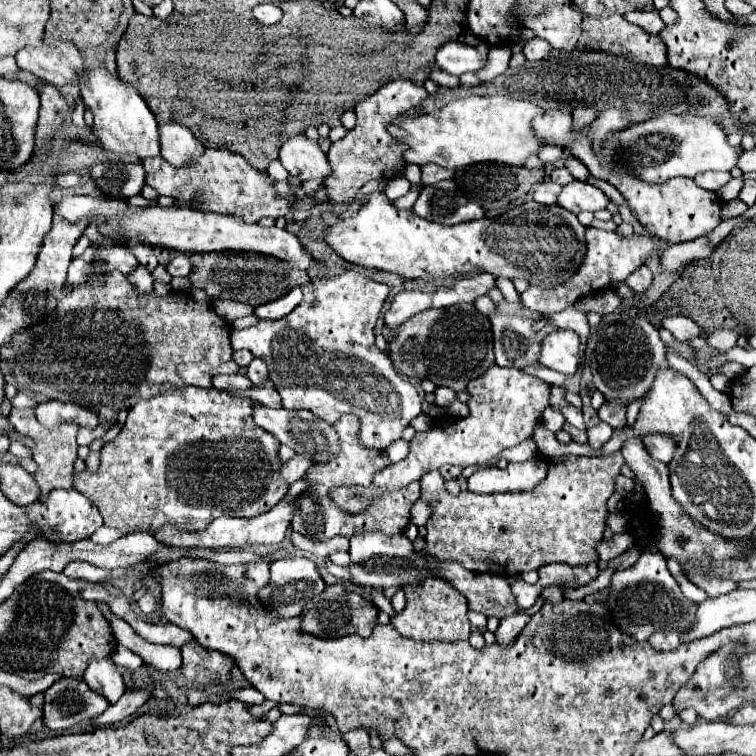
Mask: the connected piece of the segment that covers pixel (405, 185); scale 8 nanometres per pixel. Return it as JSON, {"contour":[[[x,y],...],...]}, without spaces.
{"contour":[[[398,177],[397,179],[389,180],[384,190],[386,196],[394,201],[404,196],[411,189],[411,183],[405,177]]]}

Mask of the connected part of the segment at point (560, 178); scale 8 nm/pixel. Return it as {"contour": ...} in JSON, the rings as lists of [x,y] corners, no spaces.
{"contour":[[[556,165],[556,167],[554,167],[554,171],[550,173],[550,179],[552,179],[554,183],[566,185],[566,183],[570,183],[574,177],[568,173],[568,169],[566,169],[564,165]]]}

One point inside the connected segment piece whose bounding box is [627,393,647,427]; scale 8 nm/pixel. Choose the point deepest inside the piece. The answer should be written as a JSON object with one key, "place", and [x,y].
{"place":[633,409]}

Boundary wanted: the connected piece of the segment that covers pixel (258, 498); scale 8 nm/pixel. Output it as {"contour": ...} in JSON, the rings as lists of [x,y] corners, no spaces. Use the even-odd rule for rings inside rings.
{"contour":[[[186,387],[186,389],[168,391],[164,395],[156,395],[152,399],[142,399],[128,411],[126,423],[122,425],[118,437],[102,447],[102,451],[100,451],[100,469],[96,473],[90,473],[90,475],[88,475],[88,471],[76,473],[74,475],[74,489],[78,489],[82,495],[86,495],[100,509],[100,515],[104,517],[104,525],[120,529],[120,531],[128,531],[128,529],[138,527],[142,531],[156,533],[164,525],[174,525],[182,531],[200,531],[200,529],[206,529],[214,519],[218,519],[222,515],[256,517],[260,513],[266,513],[286,495],[288,489],[286,489],[286,483],[278,477],[278,471],[282,467],[282,463],[278,459],[280,443],[278,443],[278,439],[274,439],[274,435],[270,435],[268,431],[262,431],[254,423],[252,407],[254,407],[254,401],[250,401],[248,397],[236,397],[236,395],[230,395],[228,391],[218,391],[214,387],[210,387],[210,389]]]}

